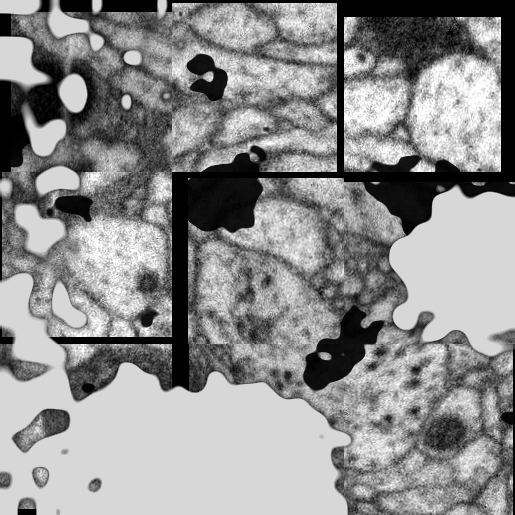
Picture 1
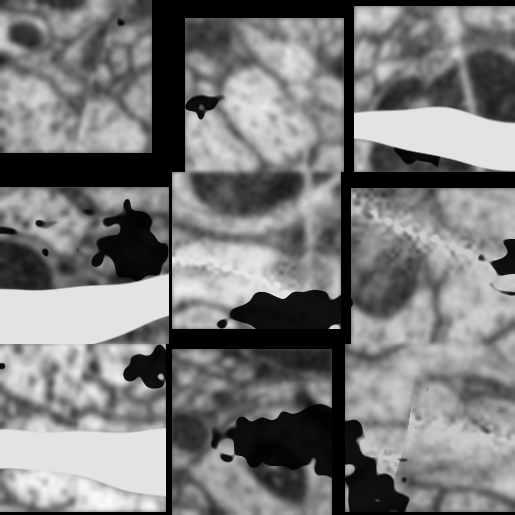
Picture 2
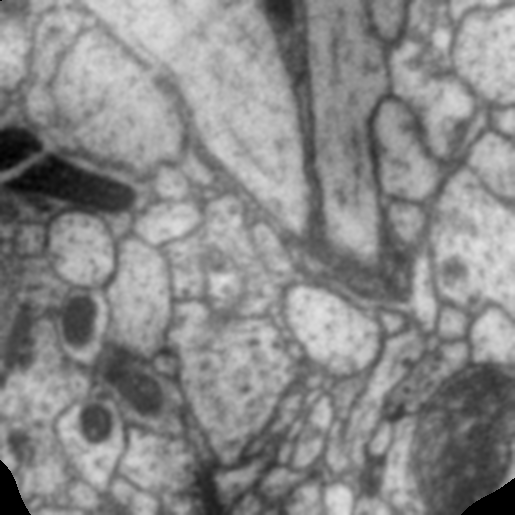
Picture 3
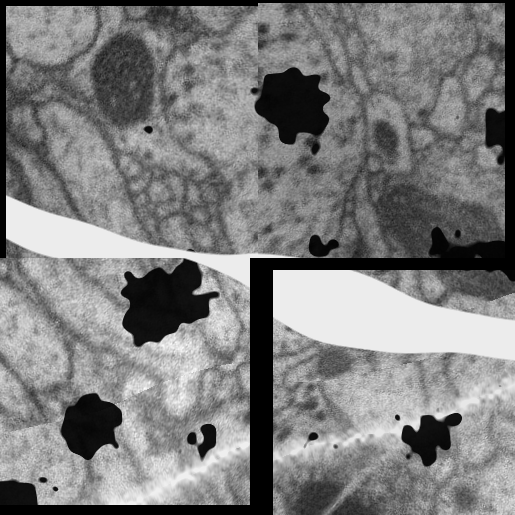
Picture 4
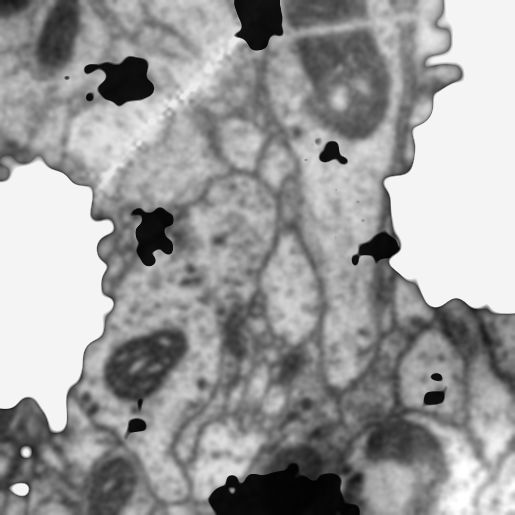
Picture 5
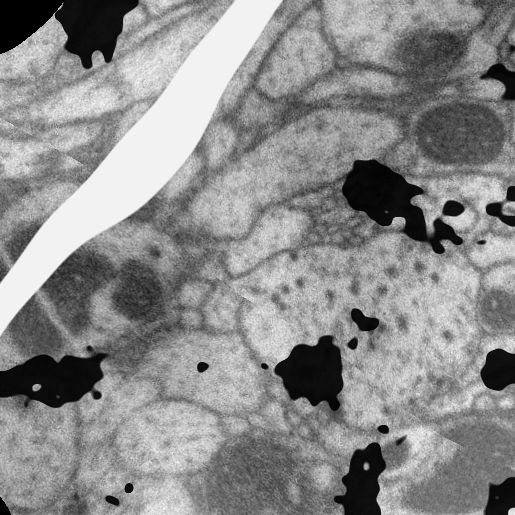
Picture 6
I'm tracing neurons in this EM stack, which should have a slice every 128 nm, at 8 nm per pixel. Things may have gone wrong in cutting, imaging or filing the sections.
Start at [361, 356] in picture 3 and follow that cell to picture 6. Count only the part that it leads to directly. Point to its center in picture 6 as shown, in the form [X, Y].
[275, 229]

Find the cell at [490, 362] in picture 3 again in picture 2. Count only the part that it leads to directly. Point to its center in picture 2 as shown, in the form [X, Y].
[469, 303]

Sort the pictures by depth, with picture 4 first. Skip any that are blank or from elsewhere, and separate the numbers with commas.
4, 1, 6, 2, 5, 3

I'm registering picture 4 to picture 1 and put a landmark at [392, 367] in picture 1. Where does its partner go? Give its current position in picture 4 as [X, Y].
[211, 80]

